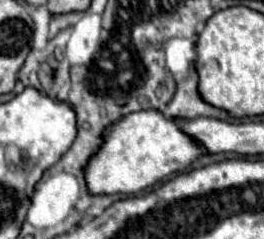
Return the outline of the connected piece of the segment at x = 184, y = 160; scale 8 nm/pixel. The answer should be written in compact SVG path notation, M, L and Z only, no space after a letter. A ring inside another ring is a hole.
M141 110L119 118L103 130L103 142L85 166L89 194L137 194L161 178L185 170L203 154L201 146L179 130L179 120L165 118L157 110Z

